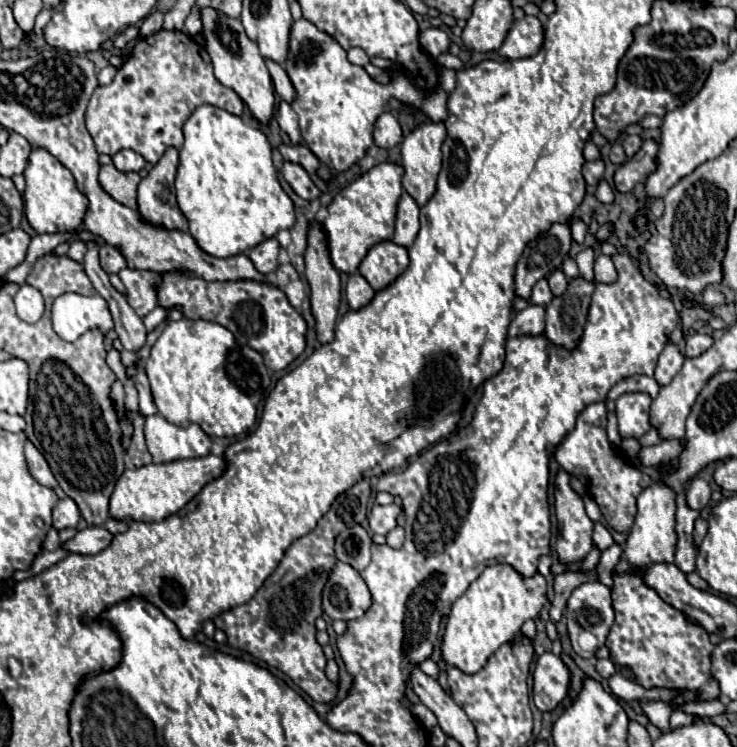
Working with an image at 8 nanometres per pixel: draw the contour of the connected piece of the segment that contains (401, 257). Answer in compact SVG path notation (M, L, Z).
M381 241L369 249L367 257L359 265L359 273L375 291L389 287L409 265L409 255L405 247L393 241Z

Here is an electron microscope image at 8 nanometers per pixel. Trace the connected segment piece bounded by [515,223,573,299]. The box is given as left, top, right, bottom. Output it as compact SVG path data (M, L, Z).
M555 223L547 233L541 237L533 239L519 263L517 263L517 273L515 273L515 291L519 297L527 299L531 295L533 285L543 279L547 273L553 269L559 269L565 261L565 255L571 249L571 229L569 225Z

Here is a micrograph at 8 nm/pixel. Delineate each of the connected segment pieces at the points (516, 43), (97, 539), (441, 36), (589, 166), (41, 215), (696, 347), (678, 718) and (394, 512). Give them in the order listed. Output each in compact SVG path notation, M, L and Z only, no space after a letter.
M525 15L521 21L515 21L513 29L499 47L499 55L507 59L523 59L537 55L545 39L545 29L537 17Z
M87 527L83 531L77 531L73 539L63 543L63 547L71 553L99 553L105 547L109 547L113 535L105 527Z
M431 27L421 33L421 45L431 57L439 57L441 53L445 53L449 49L449 43L451 41L449 41L447 33L437 27Z
M601 159L597 161L585 161L583 165L583 179L587 185L597 185L603 177L603 171L605 171L605 163Z
M33 149L29 167L25 169L25 217L37 233L79 233L87 213L87 197L77 189L71 171L45 149Z
M695 333L687 339L685 357L699 357L703 351L707 351L713 345L713 337L707 333Z
M675 711L675 713L671 715L671 725L673 725L673 727L691 725L691 723L697 721L697 719L701 719L701 717L699 717L699 715L691 715L691 713L683 713L683 711Z
M391 503L391 505L373 505L371 515L369 515L369 525L371 525L373 533L387 535L391 529L395 529L399 511L401 509L395 503Z

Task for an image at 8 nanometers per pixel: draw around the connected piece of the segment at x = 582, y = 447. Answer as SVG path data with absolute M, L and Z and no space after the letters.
M605 401L591 403L587 405L579 415L573 431L565 435L561 445L557 447L555 459L561 469L569 471L571 475L585 475L589 479L589 495L597 501L601 507L601 513L607 521L607 525L619 533L629 533L635 521L635 501L639 493L649 485L649 475L641 469L631 467L625 463L627 459L621 457L619 451L611 449L607 433L605 433L605 423L607 423L607 407Z

